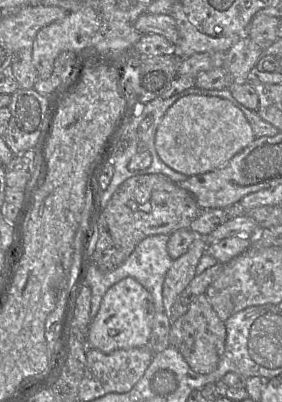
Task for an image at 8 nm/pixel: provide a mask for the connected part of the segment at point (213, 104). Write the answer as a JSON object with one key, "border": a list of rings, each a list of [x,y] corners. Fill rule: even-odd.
{"border":[[[187,95],[168,108],[155,133],[159,158],[186,176],[224,166],[255,139],[243,112],[231,101],[217,96]]]}

